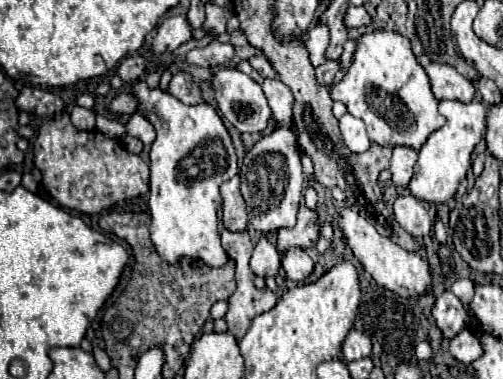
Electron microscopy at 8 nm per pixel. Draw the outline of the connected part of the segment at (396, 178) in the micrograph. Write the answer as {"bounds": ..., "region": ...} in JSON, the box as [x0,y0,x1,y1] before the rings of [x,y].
{"bounds":[391,147,417,189],"region":[[[395,147],[391,157],[391,181],[397,187],[407,189],[413,177],[413,165],[417,161],[417,151],[411,147]]]}

